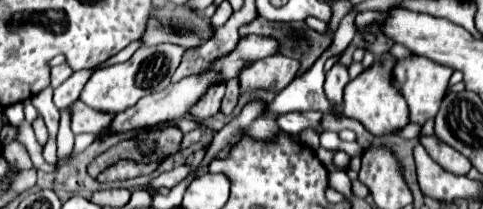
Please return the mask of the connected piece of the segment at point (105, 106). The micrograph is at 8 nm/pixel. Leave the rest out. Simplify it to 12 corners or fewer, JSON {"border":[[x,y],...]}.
{"border":[[174,44],[140,46],[96,70],[80,94],[118,114],[164,90],[182,60]]}

